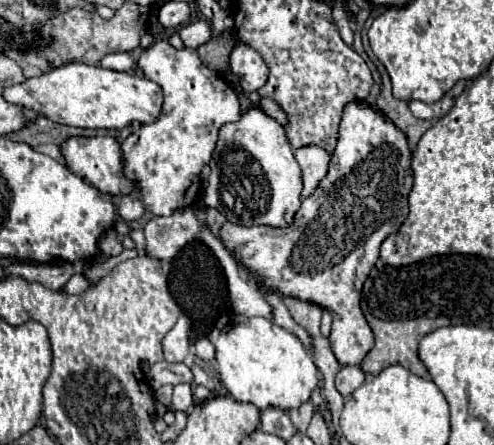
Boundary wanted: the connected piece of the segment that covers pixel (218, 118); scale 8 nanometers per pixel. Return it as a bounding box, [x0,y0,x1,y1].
[123,42,241,216]

